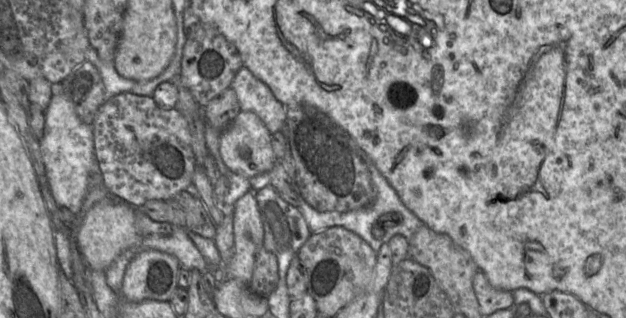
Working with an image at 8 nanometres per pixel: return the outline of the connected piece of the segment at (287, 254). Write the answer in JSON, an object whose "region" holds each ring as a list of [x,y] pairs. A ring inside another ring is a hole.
{"region":[[[271,185],[256,191],[254,195],[264,230],[262,247],[276,256],[278,262],[278,278],[286,278],[286,273],[292,258],[297,255],[299,249],[312,233],[299,209],[280,198],[278,192]]]}

